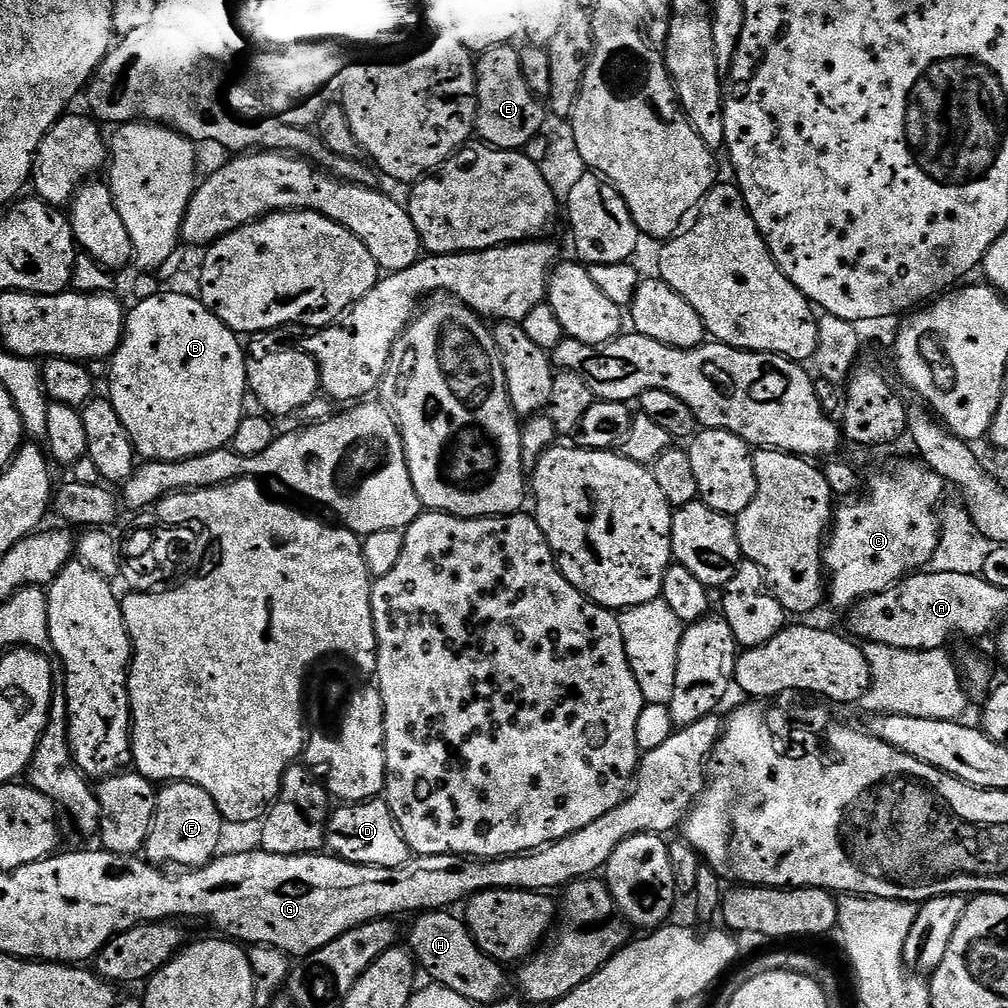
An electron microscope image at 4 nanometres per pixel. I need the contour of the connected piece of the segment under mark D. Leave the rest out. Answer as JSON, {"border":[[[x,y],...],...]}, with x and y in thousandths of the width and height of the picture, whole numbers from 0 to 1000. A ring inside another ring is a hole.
{"border":[[[374,792],[355,798],[342,797],[334,802],[337,803],[334,806],[332,803],[325,811],[323,837],[338,853],[376,861],[399,859],[406,853],[405,836],[401,834],[401,828],[397,826],[393,814],[389,813],[389,805],[384,794]]]}

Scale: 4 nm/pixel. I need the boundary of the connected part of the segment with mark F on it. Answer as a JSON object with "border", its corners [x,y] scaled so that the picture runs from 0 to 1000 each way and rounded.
{"border":[[[186,776],[164,777],[155,788],[155,807],[145,834],[146,852],[156,859],[176,857],[174,860],[179,863],[196,862],[201,857],[207,857],[219,844],[218,828],[221,827],[222,821],[224,822],[224,814],[219,810],[216,800],[212,800],[212,792],[208,792],[208,788],[204,788],[204,784]]]}

